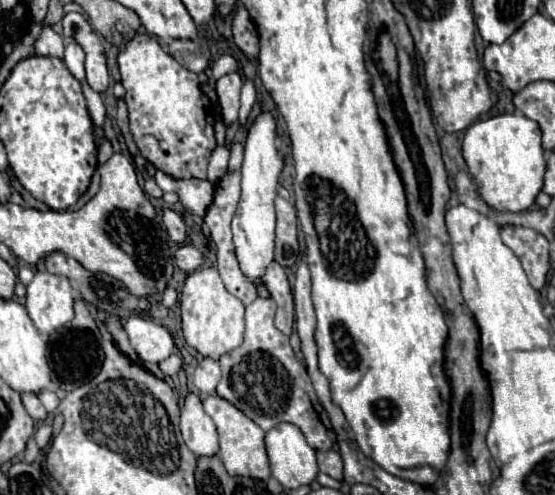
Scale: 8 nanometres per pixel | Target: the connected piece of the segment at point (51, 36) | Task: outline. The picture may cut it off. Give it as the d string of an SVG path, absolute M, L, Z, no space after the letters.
M43 25L41 35L35 41L35 51L37 55L47 55L47 57L63 57L63 39L61 35L57 35L49 25Z

